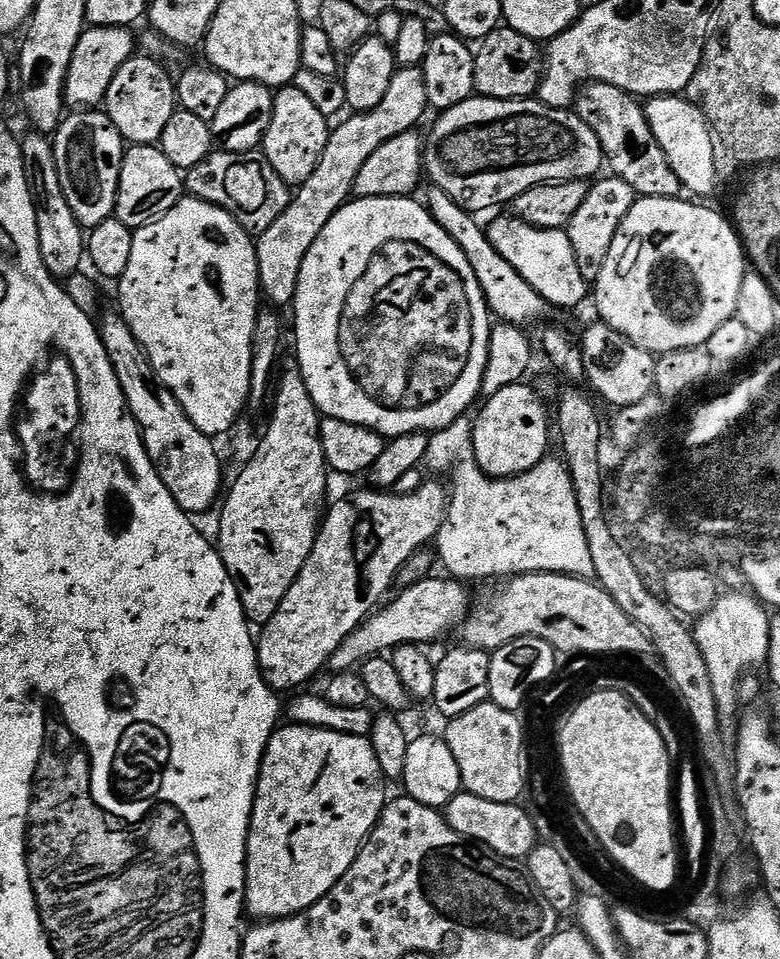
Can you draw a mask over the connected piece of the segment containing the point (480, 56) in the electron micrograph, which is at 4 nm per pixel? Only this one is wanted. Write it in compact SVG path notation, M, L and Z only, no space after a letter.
M501 26L493 30L475 49L475 95L495 100L522 100L531 97L539 89L542 75L542 52L537 41L518 34L513 28Z

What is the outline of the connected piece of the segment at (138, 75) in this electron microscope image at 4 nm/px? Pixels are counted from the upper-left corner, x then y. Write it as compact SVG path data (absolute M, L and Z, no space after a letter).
M133 54L114 74L110 82L110 90L104 95L103 111L114 122L118 134L129 145L150 144L159 145L162 130L166 130L166 122L178 110L177 85L168 81L165 65L151 56Z

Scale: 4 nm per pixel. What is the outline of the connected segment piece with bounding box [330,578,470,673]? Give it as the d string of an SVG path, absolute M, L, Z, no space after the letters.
M429 578L417 584L409 584L401 596L393 595L383 607L373 611L359 628L340 643L338 650L334 650L330 661L331 671L351 672L374 656L391 653L404 644L428 646L431 640L438 639L443 632L450 631L452 627L453 631L468 614L470 595L461 581L455 578L443 579Z

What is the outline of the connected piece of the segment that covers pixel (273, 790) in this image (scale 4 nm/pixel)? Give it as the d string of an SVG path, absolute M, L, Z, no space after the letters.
M293 723L284 727L277 727L264 751L244 855L244 907L249 917L257 916L255 919L260 922L297 916L321 900L350 870L360 848L380 821L386 803L386 781L365 737Z

